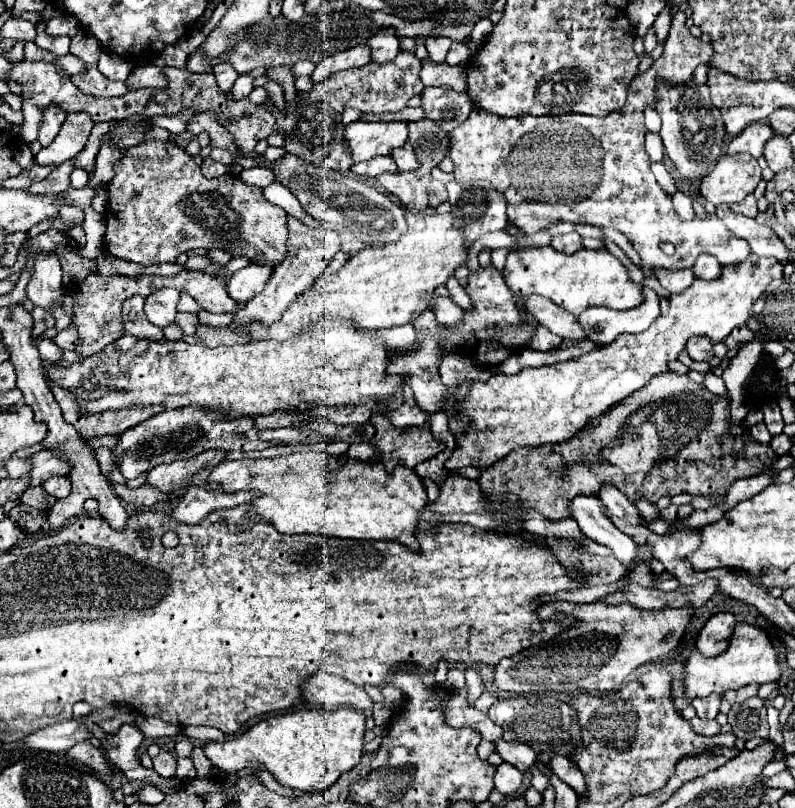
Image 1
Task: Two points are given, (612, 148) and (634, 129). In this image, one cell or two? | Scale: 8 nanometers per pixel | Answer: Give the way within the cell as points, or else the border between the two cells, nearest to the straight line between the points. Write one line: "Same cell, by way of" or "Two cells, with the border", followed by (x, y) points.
Same cell, by way of (622, 142), (630, 136)

